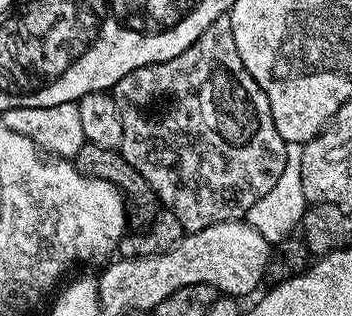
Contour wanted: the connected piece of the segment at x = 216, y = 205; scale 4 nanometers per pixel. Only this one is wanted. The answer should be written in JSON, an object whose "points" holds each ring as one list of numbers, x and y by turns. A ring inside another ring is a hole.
{"points":[[228,17,219,18,213,22,205,30,203,37,199,37,199,41,195,41,195,45,183,49,183,53,179,53,179,57,171,57,171,61,152,63,127,73,127,77,123,77,123,81,119,81,113,86,111,94,118,103,118,111,122,115,123,133,125,134,119,148,122,157,149,182,151,189,157,195,160,206,164,210,175,213,175,217,179,217,179,225,183,225,183,229,187,233,202,231,211,225,244,220,248,216,251,205,255,205,255,201,259,201,259,197,271,193,275,181,279,181,285,163,291,157,290,152,285,152,287,150,285,139,279,137,279,129,275,129,275,117,271,113,267,93,263,93,263,89,259,89,255,77,251,77,251,73,247,73,247,65,243,65,243,57,239,57,239,49,235,49,235,33,231,29,231,21]]}

